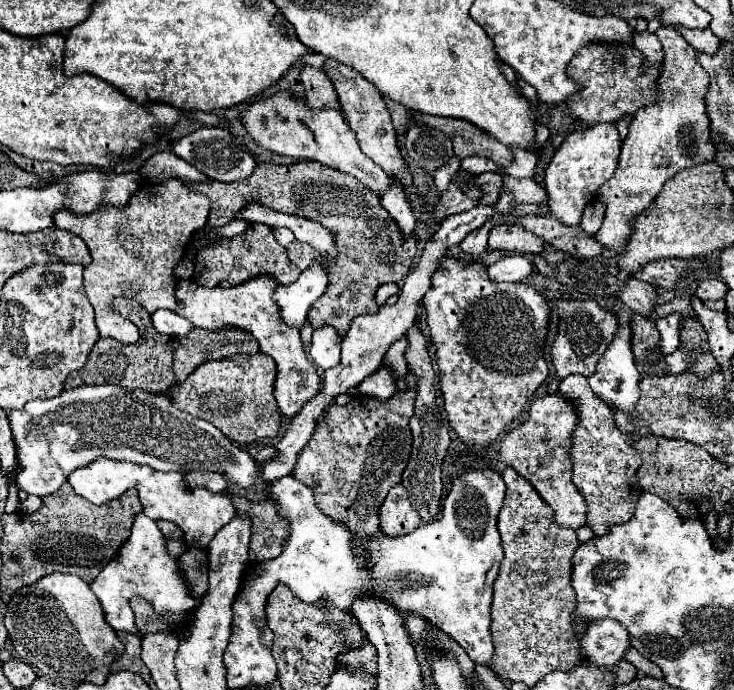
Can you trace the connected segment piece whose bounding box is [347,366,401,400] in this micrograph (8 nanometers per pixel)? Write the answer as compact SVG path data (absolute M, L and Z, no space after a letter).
M381 366L371 378L367 378L367 380L363 380L359 386L353 386L353 388L349 388L349 396L355 396L357 394L357 390L359 390L359 394L365 394L365 396L375 396L375 398L379 398L379 400L385 400L385 398L391 398L391 394L395 394L395 390L397 392L401 392L401 384L395 388L395 382L397 382L397 378L391 374L391 370L385 366Z

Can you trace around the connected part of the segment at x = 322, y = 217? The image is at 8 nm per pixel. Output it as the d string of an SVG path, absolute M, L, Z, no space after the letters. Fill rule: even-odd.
M259 162L247 180L233 184L195 182L189 184L189 188L211 196L211 214L207 226L201 232L201 238L193 242L195 250L215 238L211 230L217 230L235 220L235 214L245 208L245 202L259 202L261 206L267 206L275 212L315 220L333 234L335 258L329 258L321 252L315 256L291 258L301 270L307 270L313 262L317 262L329 276L327 290L309 308L309 324L313 330L321 326L333 326L339 336L345 338L351 320L369 314L369 296L375 294L377 286L385 282L401 282L409 274L411 262L417 256L415 232L409 240L405 240L395 220L391 220L389 212L381 206L381 196L375 196L375 192L371 192L365 184L359 184L359 180L353 176L321 166L319 162L297 162L289 166Z

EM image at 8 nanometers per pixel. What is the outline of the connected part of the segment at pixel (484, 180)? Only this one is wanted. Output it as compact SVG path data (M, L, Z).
M485 172L485 174L475 176L475 184L481 186L481 190L483 190L483 198L479 200L481 204L493 206L499 200L499 192L501 192L501 186L503 186L503 178L497 172Z

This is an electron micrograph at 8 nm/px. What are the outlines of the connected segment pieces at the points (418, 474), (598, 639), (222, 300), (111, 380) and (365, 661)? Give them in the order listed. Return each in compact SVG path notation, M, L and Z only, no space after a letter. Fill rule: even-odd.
M411 328L409 332L405 332L405 338L409 342L407 350L405 350L405 360L407 360L407 368L409 372L417 378L417 396L415 396L415 414L409 420L411 432L413 432L413 448L411 448L411 458L407 462L407 468L403 470L403 486L409 490L409 500L413 504L413 508L419 512L419 516L429 522L435 514L439 512L435 508L437 500L441 500L441 464L443 458L447 456L447 448L449 448L449 432L447 426L443 422L443 416L437 408L437 396L435 396L435 370L429 358L429 338L419 330L419 328Z
M609 618L591 622L581 638L581 658L603 668L615 668L627 648L629 636L625 626Z
M257 276L247 280L245 284L231 286L231 288L205 288L201 284L193 284L191 280L183 280L177 284L175 296L177 296L177 314L187 318L193 326L205 328L205 330L217 330L225 324L237 326L241 330L251 332L261 352L269 354L277 362L277 382L275 382L275 400L285 418L293 418L307 400L311 400L321 390L321 378L315 372L315 366L307 360L303 342L297 328L287 326L281 316L279 308L273 302L273 290L279 284L271 276Z
M117 298L115 302L115 310L123 316L129 318L137 328L139 328L139 340L135 344L119 344L117 340L111 338L99 338L87 358L87 364L73 372L67 380L65 380L65 388L75 388L81 384L117 384L129 390L149 390L153 394L161 394L167 392L177 380L173 374L173 346L171 346L171 338L159 334L153 324L151 324L151 314L145 312L143 308L139 308L139 304L135 300L127 300L127 298Z
M365 640L363 646L359 650L347 650L339 656L339 664L341 666L355 666L355 668L365 668L369 672L377 672L377 664L375 664L375 646Z

